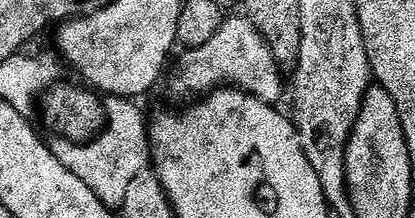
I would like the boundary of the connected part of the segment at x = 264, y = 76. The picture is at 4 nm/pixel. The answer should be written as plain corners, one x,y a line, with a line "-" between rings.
246,16
224,17
221,28
217,28
217,33
207,43
201,44
201,48
184,49
182,53
179,63
170,67
169,77
166,79
168,88
179,98
191,100
220,88
244,90
262,102
272,104
278,103
282,94
284,97
284,71
280,70
277,60
273,60
273,52

